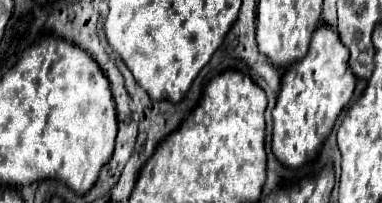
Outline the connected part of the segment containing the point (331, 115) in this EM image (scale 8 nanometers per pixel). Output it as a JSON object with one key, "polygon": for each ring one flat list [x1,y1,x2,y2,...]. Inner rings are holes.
{"polygon":[[319,26,309,52,285,72,273,110,273,154,283,166,301,168,319,154,339,114,349,104,355,82,357,78,349,68,349,50,341,44,339,34,327,26]]}

